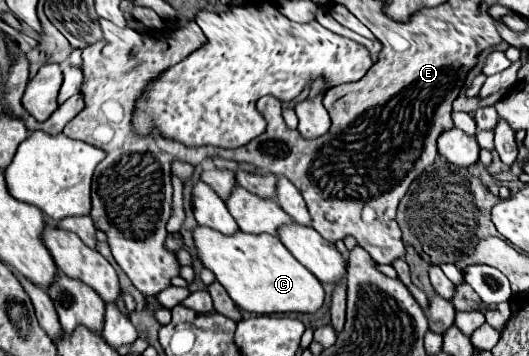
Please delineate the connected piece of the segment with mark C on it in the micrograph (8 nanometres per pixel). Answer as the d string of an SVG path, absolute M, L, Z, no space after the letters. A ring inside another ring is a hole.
M198 226L194 230L198 258L216 274L238 308L252 314L314 314L324 306L326 292L318 278L304 268L272 234L236 232L224 236L212 228Z

